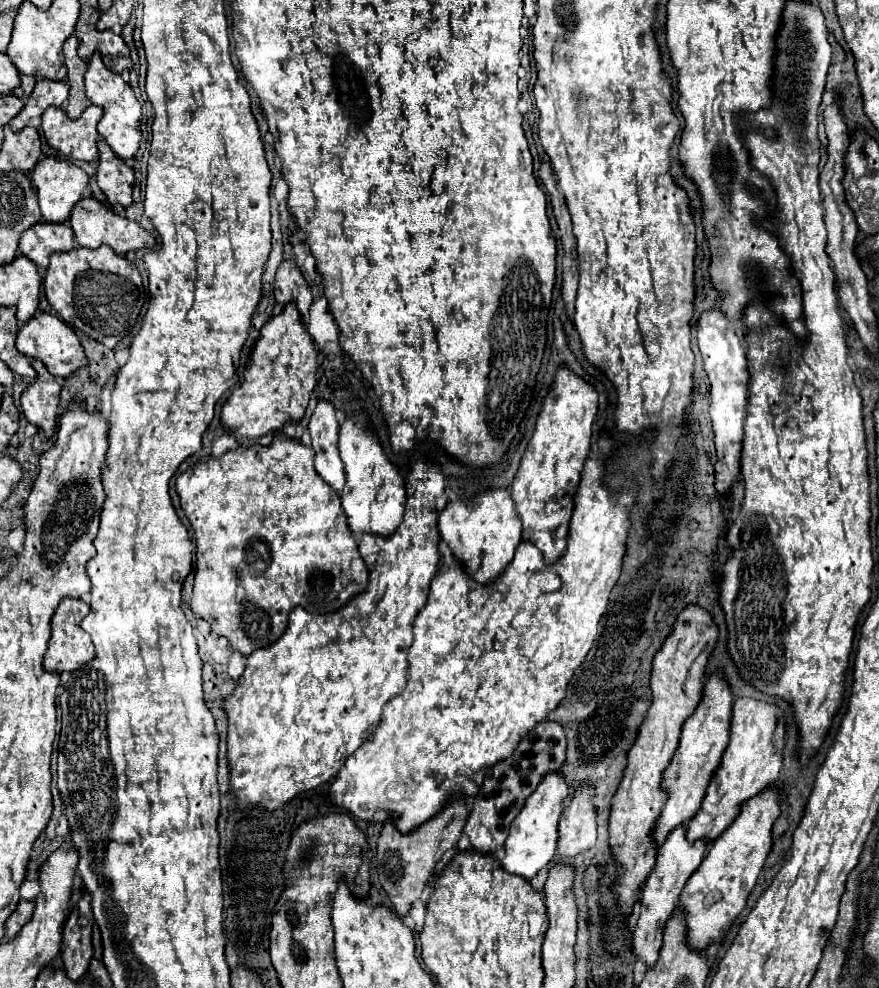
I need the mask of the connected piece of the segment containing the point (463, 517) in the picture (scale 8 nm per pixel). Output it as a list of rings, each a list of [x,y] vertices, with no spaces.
[[[495,488],[475,496],[471,502],[449,502],[439,514],[439,536],[451,548],[453,556],[461,560],[467,576],[479,584],[497,580],[521,542],[521,520],[513,508],[509,490]]]

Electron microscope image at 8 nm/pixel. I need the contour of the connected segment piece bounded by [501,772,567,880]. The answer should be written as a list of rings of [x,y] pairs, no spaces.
[[[559,772],[545,776],[545,780],[537,786],[537,790],[529,796],[517,820],[513,820],[511,824],[511,834],[505,842],[505,858],[501,860],[501,868],[505,872],[531,880],[543,866],[549,864],[557,848],[557,824],[565,798],[567,798],[567,784],[563,776]]]

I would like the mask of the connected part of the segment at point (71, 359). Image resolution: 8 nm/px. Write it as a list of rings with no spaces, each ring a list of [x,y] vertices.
[[[47,312],[31,318],[19,330],[17,350],[21,350],[21,354],[25,354],[27,358],[41,360],[53,376],[61,376],[61,378],[69,378],[73,372],[77,372],[79,368],[83,368],[87,364],[87,358],[85,358],[85,352],[81,348],[77,334],[61,318],[47,314]]]

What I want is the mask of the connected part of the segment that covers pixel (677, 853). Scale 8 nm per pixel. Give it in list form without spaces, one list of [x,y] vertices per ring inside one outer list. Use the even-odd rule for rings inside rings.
[[[685,826],[675,828],[665,844],[659,848],[657,852],[657,864],[653,868],[653,872],[649,874],[645,886],[643,886],[643,898],[641,898],[641,914],[633,932],[633,946],[631,952],[645,962],[647,970],[653,968],[653,964],[659,958],[659,948],[661,948],[661,938],[663,938],[663,930],[665,930],[665,922],[669,920],[669,916],[675,912],[677,908],[677,896],[681,894],[683,886],[687,884],[689,876],[699,868],[703,854],[707,850],[707,844],[697,840],[695,844],[685,842]]]

